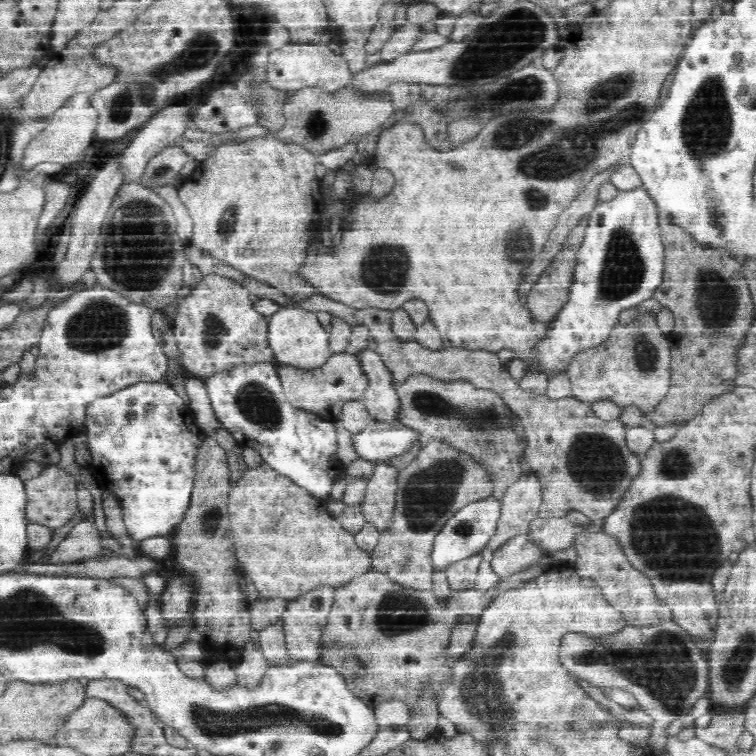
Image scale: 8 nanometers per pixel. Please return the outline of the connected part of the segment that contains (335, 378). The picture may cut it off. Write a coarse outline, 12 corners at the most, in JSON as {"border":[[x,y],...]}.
{"border":[[358,353],[313,369],[278,367],[288,402],[322,421],[360,401],[370,379]]}

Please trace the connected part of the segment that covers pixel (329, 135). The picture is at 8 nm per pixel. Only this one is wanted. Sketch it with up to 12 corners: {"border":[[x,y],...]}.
{"border":[[352,85],[287,93],[283,115],[306,149],[358,143],[395,112]]}

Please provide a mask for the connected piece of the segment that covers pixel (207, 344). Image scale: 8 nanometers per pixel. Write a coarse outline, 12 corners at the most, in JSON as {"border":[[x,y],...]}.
{"border":[[203,274],[171,312],[180,366],[205,379],[273,362],[270,317]]}

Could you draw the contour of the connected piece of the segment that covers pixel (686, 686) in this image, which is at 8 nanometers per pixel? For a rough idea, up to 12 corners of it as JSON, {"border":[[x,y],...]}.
{"border":[[674,620],[568,634],[560,660],[652,718],[650,750],[710,690],[708,653]]}

